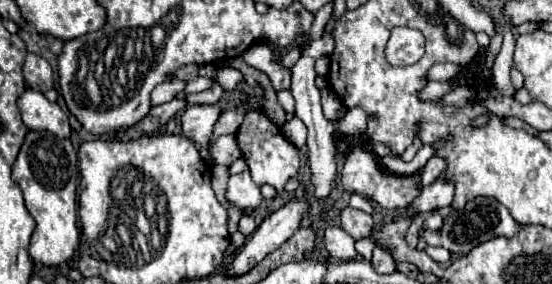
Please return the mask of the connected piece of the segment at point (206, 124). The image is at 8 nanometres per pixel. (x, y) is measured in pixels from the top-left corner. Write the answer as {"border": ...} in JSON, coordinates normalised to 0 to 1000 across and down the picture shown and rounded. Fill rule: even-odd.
{"border":[[[339,373],[324,401],[332,472],[361,507],[361,539],[371,567],[386,563],[377,504],[386,465],[386,437],[393,430],[400,387],[393,373]]]}

